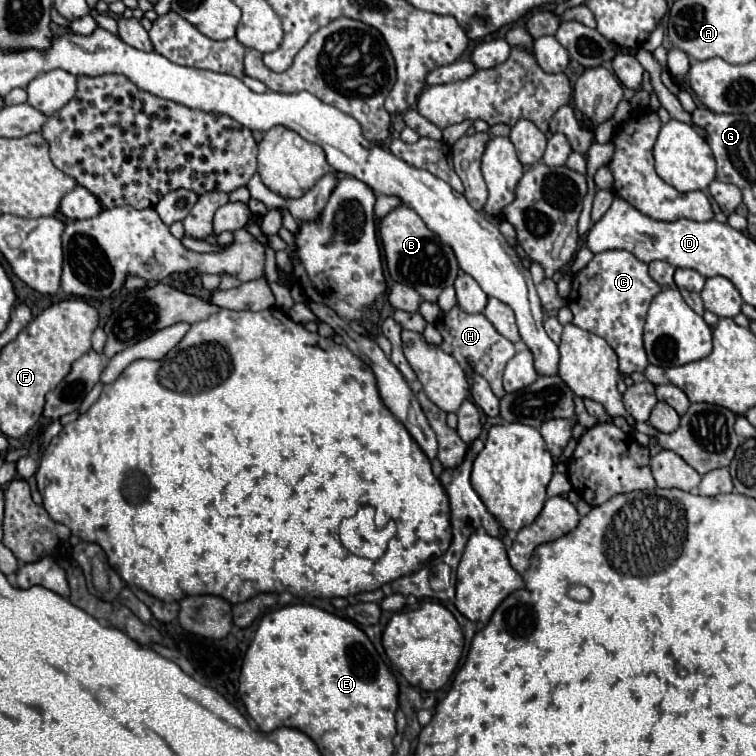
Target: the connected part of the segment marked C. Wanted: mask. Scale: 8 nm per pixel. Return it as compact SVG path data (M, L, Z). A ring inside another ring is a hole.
M602 251L574 275L568 307L574 313L574 325L600 335L618 355L620 371L630 375L644 371L648 365L643 345L644 317L652 299L660 293L660 285L648 275L648 265L630 251Z

